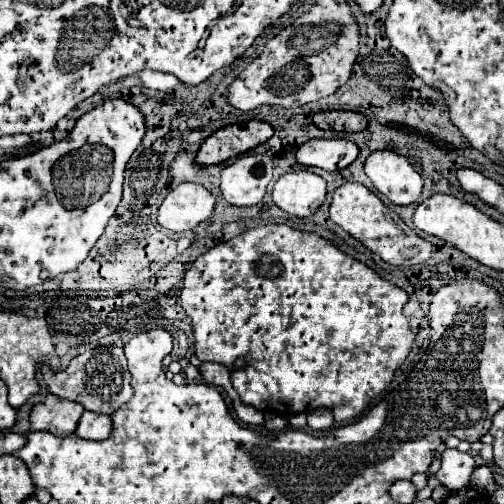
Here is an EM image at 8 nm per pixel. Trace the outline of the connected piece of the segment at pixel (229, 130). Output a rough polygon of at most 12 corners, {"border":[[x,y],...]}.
{"border":[[263,121],[227,125],[203,141],[195,163],[217,165],[273,135]]}

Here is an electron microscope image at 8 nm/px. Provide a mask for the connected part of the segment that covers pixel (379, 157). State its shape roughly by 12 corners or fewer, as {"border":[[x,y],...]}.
{"border":[[373,151],[365,173],[393,205],[421,197],[423,179],[403,155]]}

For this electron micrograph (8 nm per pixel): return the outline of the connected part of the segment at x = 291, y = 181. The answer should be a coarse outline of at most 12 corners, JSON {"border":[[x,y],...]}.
{"border":[[309,171],[277,179],[273,203],[309,217],[325,201],[325,181]]}

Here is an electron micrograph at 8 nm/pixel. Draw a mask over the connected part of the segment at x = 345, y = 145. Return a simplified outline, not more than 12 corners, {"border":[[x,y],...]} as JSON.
{"border":[[313,139],[299,147],[307,167],[339,171],[359,157],[347,139]]}

